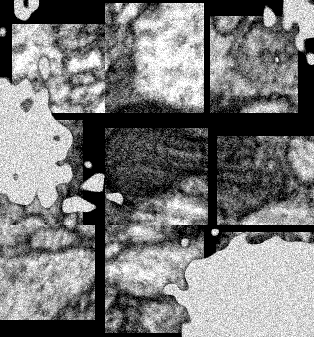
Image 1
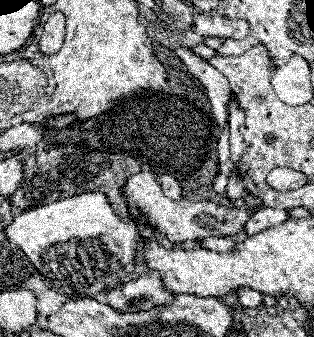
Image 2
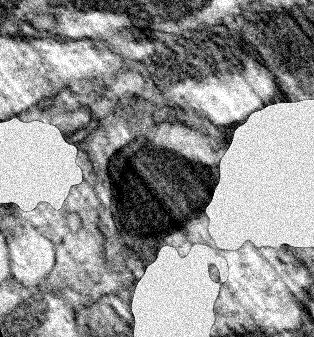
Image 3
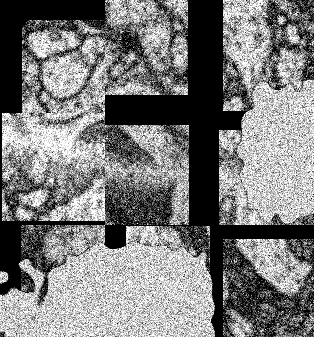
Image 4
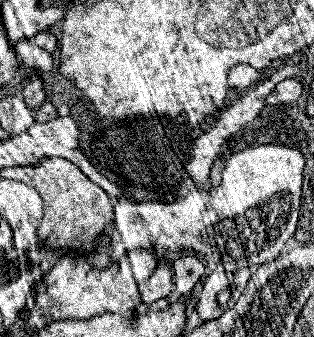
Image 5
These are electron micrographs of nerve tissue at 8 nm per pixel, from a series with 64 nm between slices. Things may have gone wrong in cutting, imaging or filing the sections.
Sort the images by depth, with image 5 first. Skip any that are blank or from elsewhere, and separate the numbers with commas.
5, 4, 3, 2, 1

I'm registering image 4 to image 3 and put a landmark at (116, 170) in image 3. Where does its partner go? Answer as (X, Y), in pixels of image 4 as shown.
(111, 139)

